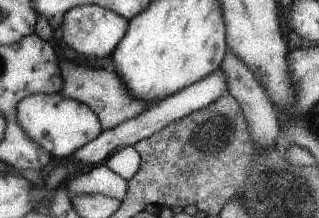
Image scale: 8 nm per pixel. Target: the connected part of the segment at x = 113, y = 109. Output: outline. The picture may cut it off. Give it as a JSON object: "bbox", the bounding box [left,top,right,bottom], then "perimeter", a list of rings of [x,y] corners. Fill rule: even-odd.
{"bbox":[59,57,153,130],"perimeter":[[[59,57],[61,73],[63,73],[63,89],[59,91],[67,99],[75,99],[85,103],[97,117],[99,117],[103,130],[111,130],[133,117],[139,117],[143,111],[151,109],[153,101],[135,99],[133,93],[127,91],[123,79],[113,69],[93,69],[79,65],[76,61],[63,60]]]}

